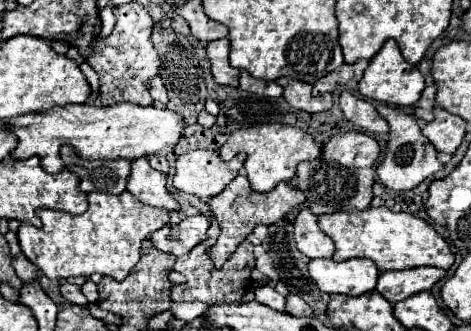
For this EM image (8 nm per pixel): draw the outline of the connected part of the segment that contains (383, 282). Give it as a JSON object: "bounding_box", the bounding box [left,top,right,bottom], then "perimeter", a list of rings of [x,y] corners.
{"bounding_box":[377,267,443,303],"perimeter":[[[413,267],[403,271],[383,271],[377,281],[377,291],[389,301],[399,303],[415,293],[429,291],[441,277],[443,269],[437,267]]]}

